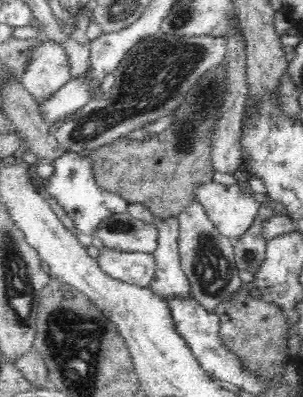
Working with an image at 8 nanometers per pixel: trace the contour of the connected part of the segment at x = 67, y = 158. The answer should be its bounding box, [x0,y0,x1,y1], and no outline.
[39,152,127,237]

